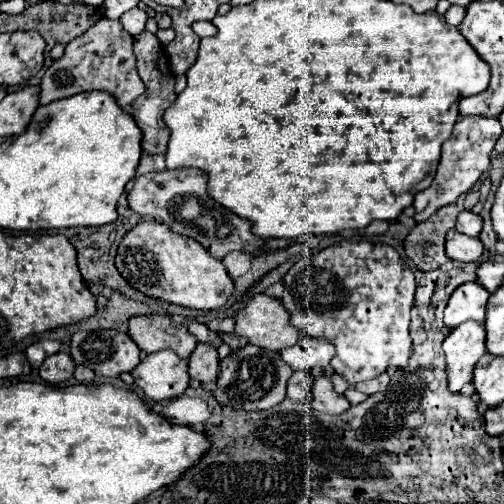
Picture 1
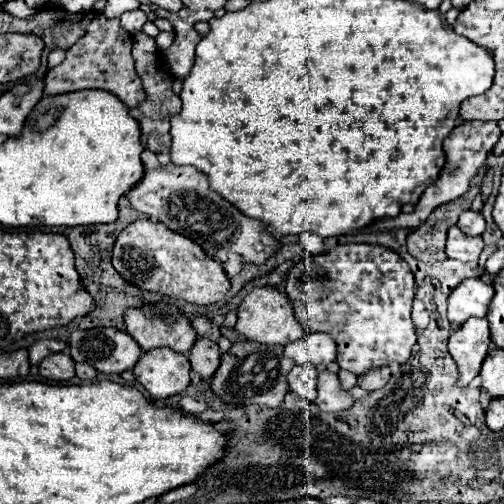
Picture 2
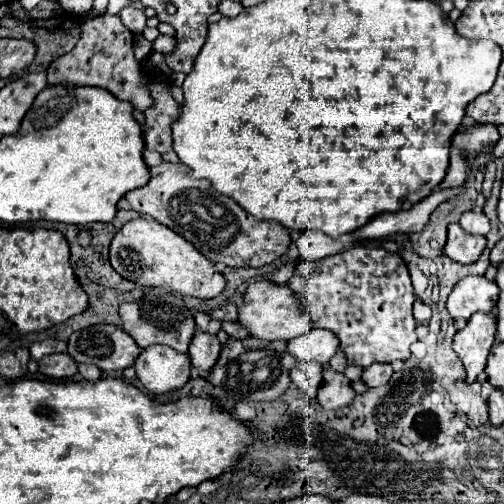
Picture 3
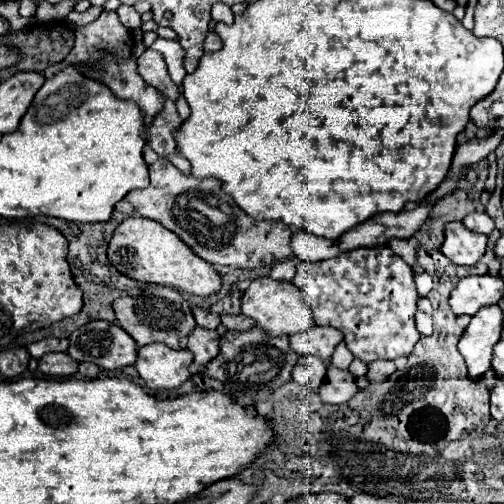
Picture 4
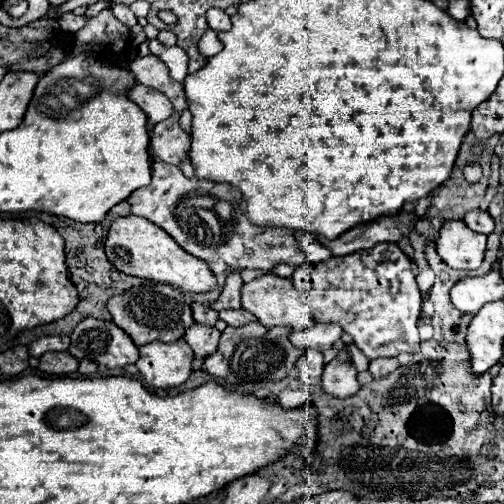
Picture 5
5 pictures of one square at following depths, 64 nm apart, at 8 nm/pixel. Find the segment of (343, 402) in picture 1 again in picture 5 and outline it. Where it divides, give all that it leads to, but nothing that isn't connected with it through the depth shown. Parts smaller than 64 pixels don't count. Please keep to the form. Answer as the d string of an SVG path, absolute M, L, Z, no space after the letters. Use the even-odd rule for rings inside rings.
M340 350L340 354L326 364L322 376L322 390L336 398L350 398L360 390L360 384L356 380L356 370L346 360L344 350Z

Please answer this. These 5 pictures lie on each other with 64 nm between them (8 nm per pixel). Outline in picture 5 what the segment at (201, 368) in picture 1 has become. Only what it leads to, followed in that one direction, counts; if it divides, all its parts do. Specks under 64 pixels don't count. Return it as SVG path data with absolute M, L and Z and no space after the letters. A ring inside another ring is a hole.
M192 324L192 328L188 328L188 332L184 336L184 340L194 350L194 356L198 360L204 360L212 352L216 352L218 338L220 338L220 332L216 328L208 328L202 324Z

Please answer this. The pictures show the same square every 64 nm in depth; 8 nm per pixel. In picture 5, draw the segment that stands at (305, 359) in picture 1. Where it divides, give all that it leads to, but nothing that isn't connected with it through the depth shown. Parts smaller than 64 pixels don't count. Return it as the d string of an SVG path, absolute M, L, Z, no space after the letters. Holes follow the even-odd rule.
M314 324L312 328L306 328L302 332L292 332L290 340L302 352L306 352L306 350L326 352L326 350L334 348L334 344L340 342L342 334L344 332L338 324Z

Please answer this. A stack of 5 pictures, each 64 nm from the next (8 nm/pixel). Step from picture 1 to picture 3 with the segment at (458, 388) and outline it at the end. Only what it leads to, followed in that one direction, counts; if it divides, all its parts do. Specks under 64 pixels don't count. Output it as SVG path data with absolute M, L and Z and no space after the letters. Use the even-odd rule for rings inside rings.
M476 314L468 320L468 324L456 332L452 350L464 364L466 382L472 384L484 370L488 352L494 344L496 324L492 324L492 314Z

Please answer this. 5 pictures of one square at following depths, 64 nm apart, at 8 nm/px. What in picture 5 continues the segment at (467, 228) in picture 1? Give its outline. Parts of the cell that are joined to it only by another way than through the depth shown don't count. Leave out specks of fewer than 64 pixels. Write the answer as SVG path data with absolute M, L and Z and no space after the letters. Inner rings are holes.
M480 210L468 212L464 216L464 222L474 232L480 232L480 234L492 234L494 232L494 220L488 212L480 212Z

